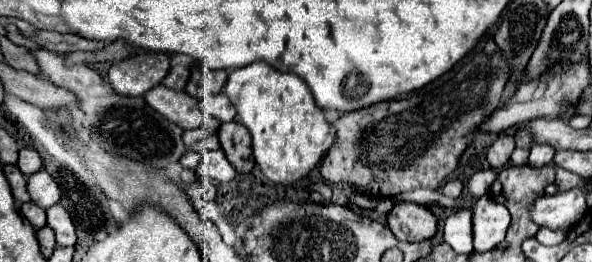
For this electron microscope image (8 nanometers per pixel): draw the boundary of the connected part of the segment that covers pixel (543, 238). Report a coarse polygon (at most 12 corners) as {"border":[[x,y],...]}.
{"border":[[540,229],[536,239],[542,245],[558,245],[566,239],[564,231]]}

